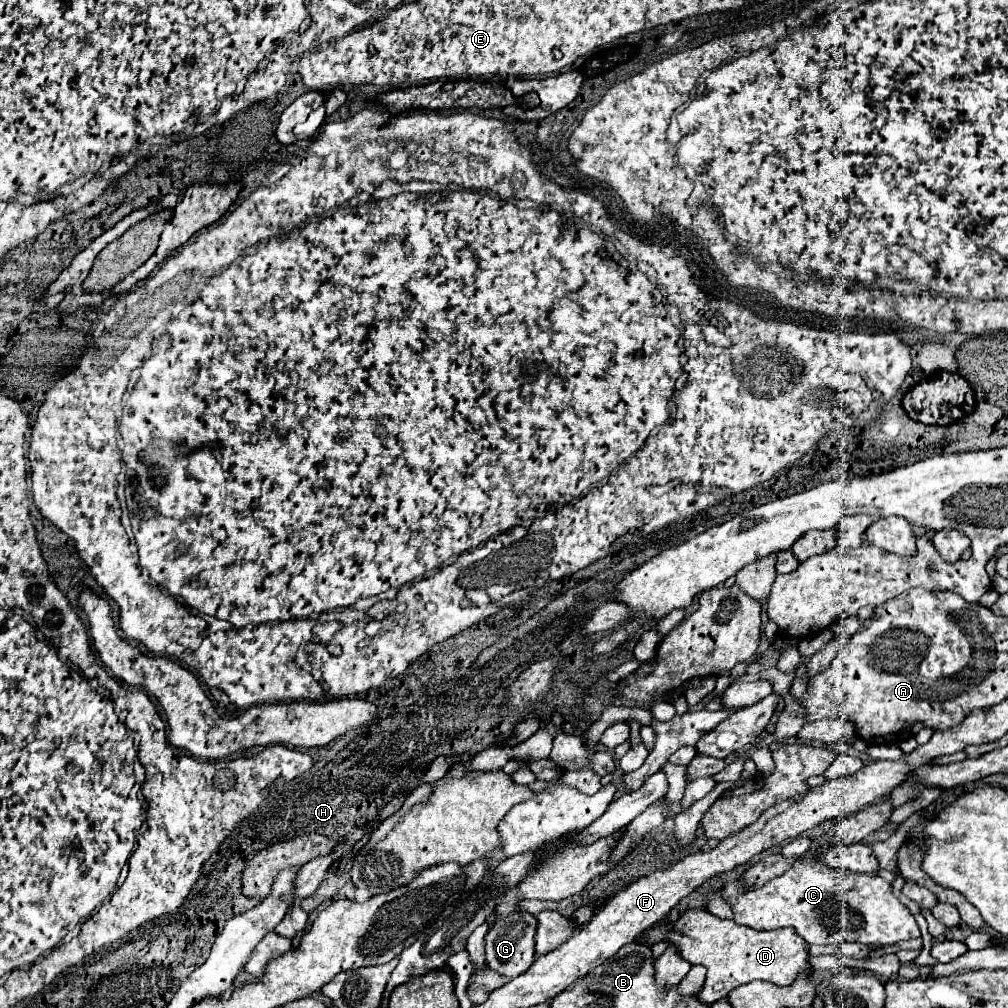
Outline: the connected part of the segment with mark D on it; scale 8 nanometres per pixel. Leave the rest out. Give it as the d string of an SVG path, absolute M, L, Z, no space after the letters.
M691 909L679 917L673 929L663 923L663 927L657 925L645 935L645 943L657 943L663 939L675 943L683 959L689 963L701 963L707 967L707 979L701 989L701 1001L705 1003L727 997L733 987L751 983L755 979L771 981L775 985L791 985L797 975L813 971L809 963L809 943L805 943L801 935L795 935L791 927L775 931L753 931L751 927L723 921L705 909Z

